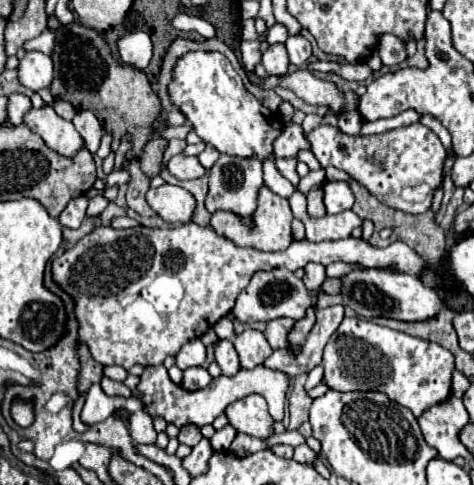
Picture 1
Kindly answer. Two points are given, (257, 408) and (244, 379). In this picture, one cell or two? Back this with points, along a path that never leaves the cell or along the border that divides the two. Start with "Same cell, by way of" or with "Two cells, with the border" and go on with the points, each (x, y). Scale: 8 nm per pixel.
Two cells, with the border (224, 413), (225, 408), (231, 402), (255, 393), (265, 398), (268, 404), (268, 411), (274, 421)

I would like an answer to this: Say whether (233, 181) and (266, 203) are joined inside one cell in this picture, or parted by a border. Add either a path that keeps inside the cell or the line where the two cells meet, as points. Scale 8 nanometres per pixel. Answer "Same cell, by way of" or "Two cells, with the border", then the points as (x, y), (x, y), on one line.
Two cells, with the border (211, 213), (222, 209), (228, 210), (238, 214), (243, 220), (250, 221), (251, 214), (253, 214), (256, 208), (259, 188), (264, 185)

